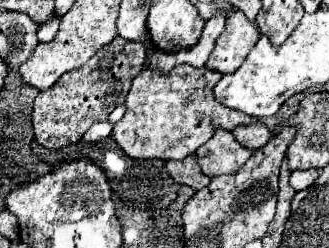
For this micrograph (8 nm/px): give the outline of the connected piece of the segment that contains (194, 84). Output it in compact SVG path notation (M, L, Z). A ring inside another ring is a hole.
M188 64L174 66L168 72L144 68L126 96L126 114L114 124L112 138L130 158L182 160L196 152L216 128L234 130L238 124L252 124L256 118L244 116L212 98L212 86L222 78L216 70L194 68Z

